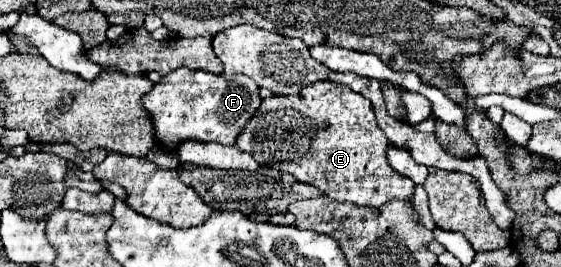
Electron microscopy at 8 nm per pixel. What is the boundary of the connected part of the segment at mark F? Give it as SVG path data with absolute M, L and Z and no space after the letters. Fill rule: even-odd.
M187 67L175 69L169 75L165 75L151 89L151 93L147 93L147 97L143 97L143 105L155 125L157 143L161 143L163 149L171 149L171 145L173 145L173 149L177 149L183 141L205 141L205 143L217 141L221 145L235 145L237 135L245 127L245 121L249 121L249 117L253 117L259 103L261 103L259 87L253 83L253 79L249 79L245 75L237 75L237 77L213 75L213 73L205 73L205 71L191 71Z

